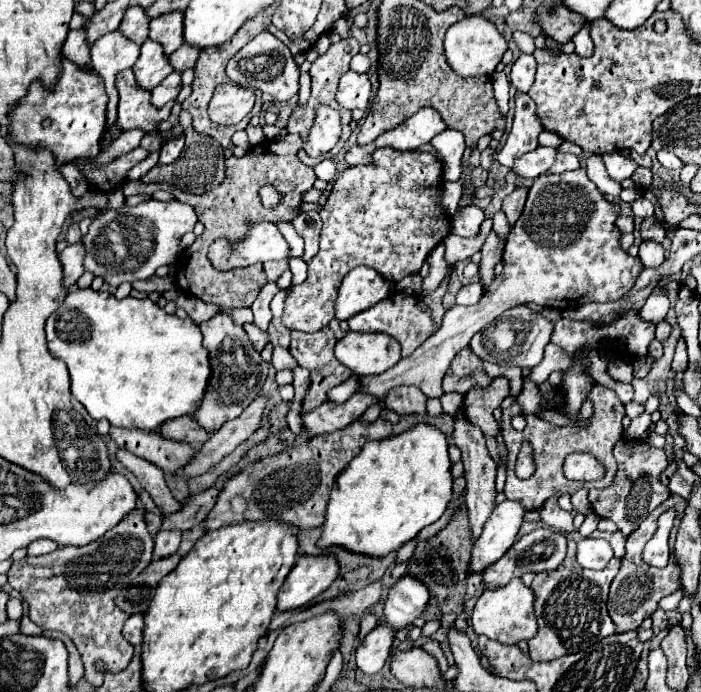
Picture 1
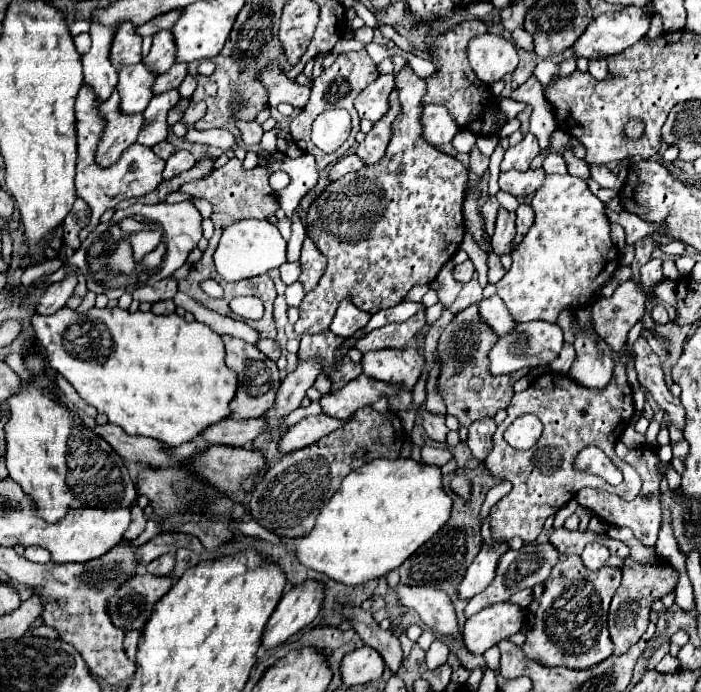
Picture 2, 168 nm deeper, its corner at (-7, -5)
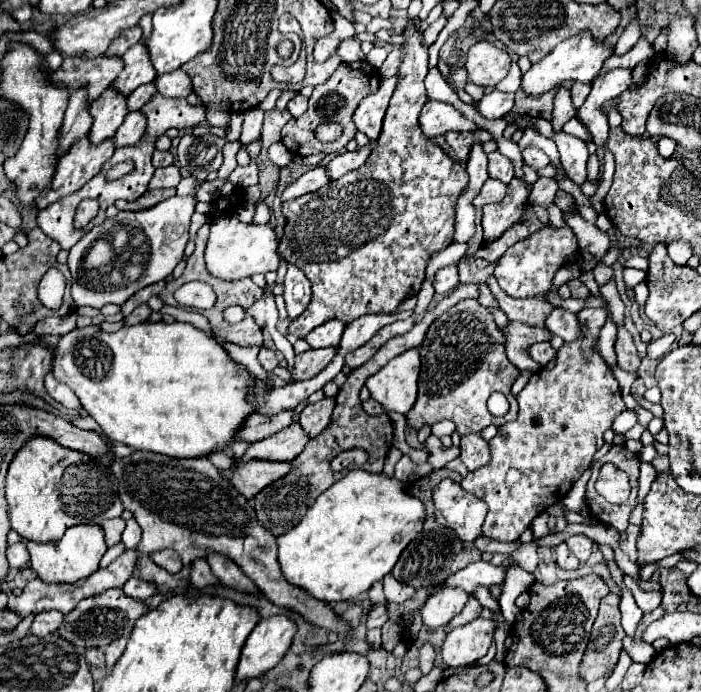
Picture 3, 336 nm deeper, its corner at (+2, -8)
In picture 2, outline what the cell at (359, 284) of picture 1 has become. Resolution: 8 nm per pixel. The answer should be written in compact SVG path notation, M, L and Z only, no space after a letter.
M345 297L335 313L335 319L331 323L331 331L339 337L351 337L353 333L357 333L359 329L363 329L367 325L367 321L371 319L371 313L359 309L351 297Z

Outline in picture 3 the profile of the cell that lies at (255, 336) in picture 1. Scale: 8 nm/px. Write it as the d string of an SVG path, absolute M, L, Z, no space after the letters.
M262 346L260 354L258 354L258 360L260 360L260 364L264 366L266 372L272 372L272 370L278 366L278 358L276 358L274 350L270 350L270 348L266 348L266 346Z

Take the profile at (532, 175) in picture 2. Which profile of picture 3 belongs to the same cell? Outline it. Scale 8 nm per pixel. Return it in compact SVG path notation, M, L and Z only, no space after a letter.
M488 178L488 180L484 182L482 190L478 192L478 196L472 200L472 206L474 206L474 208L482 208L484 204L500 202L504 196L506 196L506 184Z

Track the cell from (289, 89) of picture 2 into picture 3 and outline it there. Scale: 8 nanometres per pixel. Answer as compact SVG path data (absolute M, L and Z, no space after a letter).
M296 96L296 98L292 98L290 102L288 102L288 110L290 110L290 114L294 116L294 118L298 118L298 116L302 116L306 110L308 110L308 98L304 98L304 96Z

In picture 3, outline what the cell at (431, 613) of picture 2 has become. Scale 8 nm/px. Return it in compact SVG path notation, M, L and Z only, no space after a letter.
M386 576L384 580L384 594L386 594L386 600L388 602L394 602L394 604L402 604L406 602L412 594L414 594L414 588L410 588L408 584L402 584L398 582L394 576Z

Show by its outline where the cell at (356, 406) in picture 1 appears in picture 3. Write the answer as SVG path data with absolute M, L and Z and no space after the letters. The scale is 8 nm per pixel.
M294 422L292 426L284 428L282 432L250 444L242 456L242 462L248 462L248 460L290 462L304 450L306 444L308 444L306 432L300 428L300 424Z

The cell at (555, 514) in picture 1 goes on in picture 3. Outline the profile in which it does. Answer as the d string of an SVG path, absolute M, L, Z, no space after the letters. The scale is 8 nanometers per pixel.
M560 544L560 546L556 546L556 554L558 554L558 566L560 568L564 568L564 570L574 570L576 568L576 558L574 558L574 554L568 550L568 546L566 544Z

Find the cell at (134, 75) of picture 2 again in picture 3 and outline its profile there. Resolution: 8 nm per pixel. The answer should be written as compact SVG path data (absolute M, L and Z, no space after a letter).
M108 88L98 100L90 104L90 116L94 120L88 134L90 142L100 144L102 140L112 138L126 114L126 96L120 96Z

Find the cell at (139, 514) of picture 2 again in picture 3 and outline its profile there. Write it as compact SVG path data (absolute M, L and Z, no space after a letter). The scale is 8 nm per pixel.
M116 518L116 520L106 520L102 524L102 530L104 530L104 538L106 538L106 544L108 546L116 546L120 544L120 536L124 532L124 520L122 518Z

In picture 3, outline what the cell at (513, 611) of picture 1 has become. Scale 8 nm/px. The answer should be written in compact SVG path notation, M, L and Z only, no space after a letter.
M476 618L466 626L454 628L440 648L444 664L448 668L476 664L488 652L492 644L492 632L494 622L484 618Z

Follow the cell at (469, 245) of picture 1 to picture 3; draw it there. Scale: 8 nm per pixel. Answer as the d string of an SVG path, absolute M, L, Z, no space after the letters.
M446 266L446 268L440 268L434 276L434 290L436 294L448 294L452 292L454 288L458 286L458 270L456 266Z

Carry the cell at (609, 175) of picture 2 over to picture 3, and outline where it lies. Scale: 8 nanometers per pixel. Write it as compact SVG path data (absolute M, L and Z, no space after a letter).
M540 118L536 122L538 132L548 136L550 140L556 142L558 152L560 152L560 162L564 174L574 182L574 184L584 184L586 182L586 160L588 160L588 146L584 140L566 134L566 132L554 132L550 122Z

